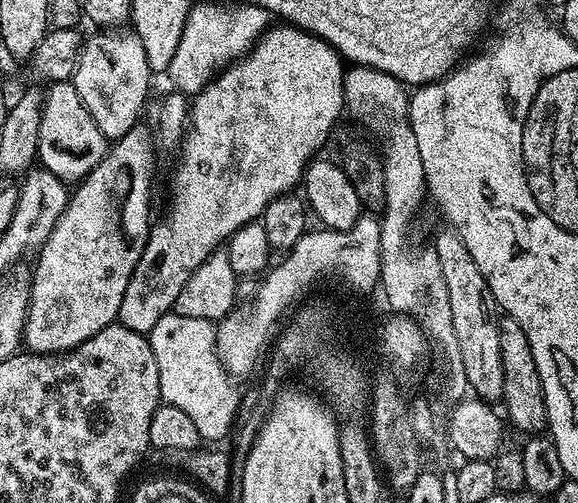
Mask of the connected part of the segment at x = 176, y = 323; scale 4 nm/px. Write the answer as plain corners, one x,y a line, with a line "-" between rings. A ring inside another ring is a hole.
168,313
153,325
149,332
153,357
157,361
157,381
159,382
159,398
166,406
181,409
193,426
197,429
200,440
223,439
232,434
235,423
235,415
240,405
240,388
235,388
236,380
228,375
219,355
215,352
216,324
209,319
201,317
181,317
174,313

